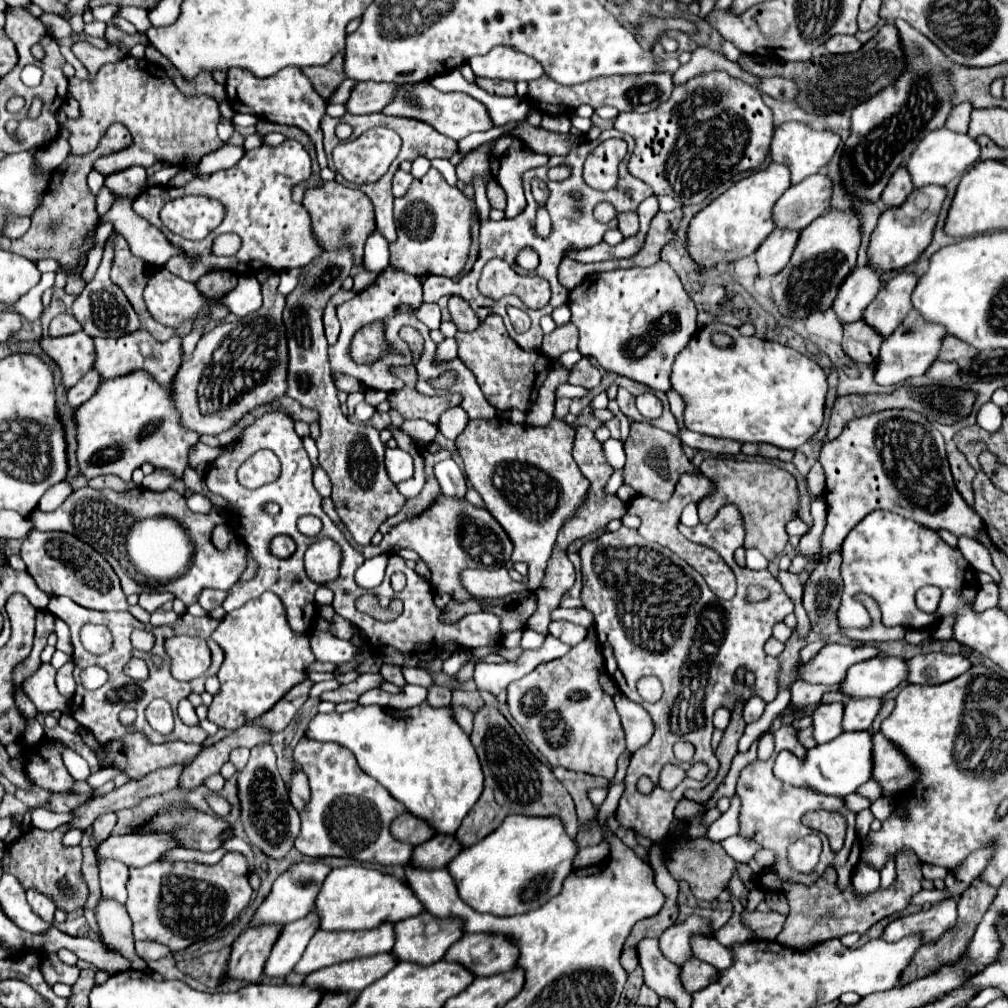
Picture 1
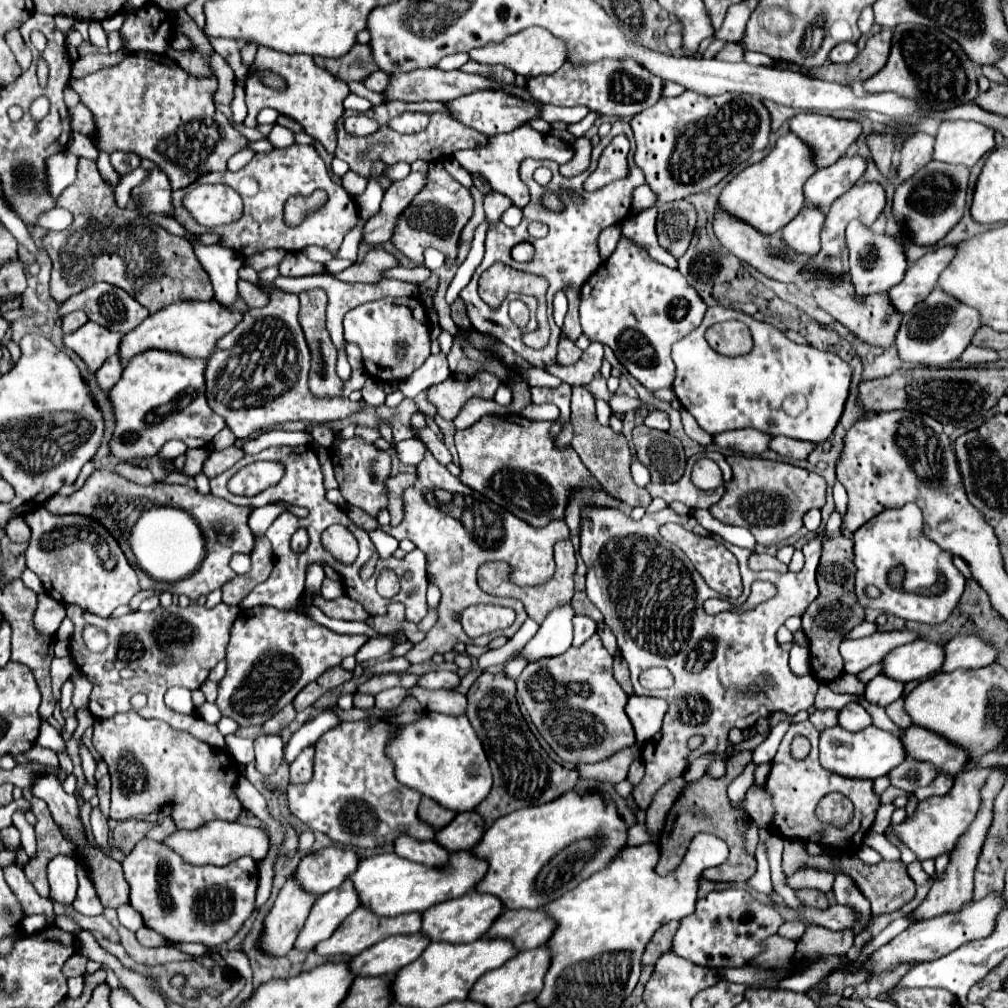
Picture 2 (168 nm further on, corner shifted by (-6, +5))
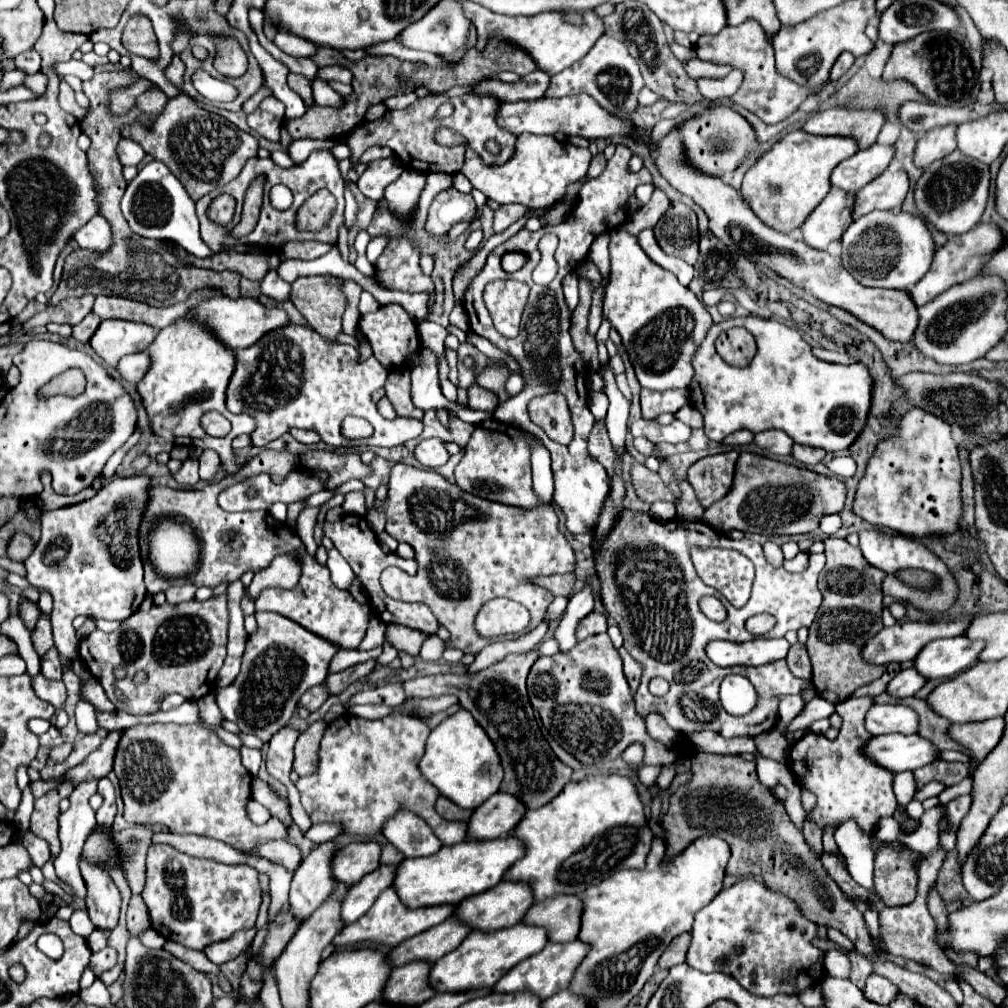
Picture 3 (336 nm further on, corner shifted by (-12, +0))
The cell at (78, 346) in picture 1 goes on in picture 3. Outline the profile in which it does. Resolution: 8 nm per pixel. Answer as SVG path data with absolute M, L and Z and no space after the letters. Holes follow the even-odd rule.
M103 320L91 338L91 346L109 366L117 366L123 356L147 350L157 332L157 328L143 322Z

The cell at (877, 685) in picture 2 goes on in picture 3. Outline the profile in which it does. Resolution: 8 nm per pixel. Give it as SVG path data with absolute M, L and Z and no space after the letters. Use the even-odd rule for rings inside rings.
M907 668L907 670L901 670L893 680L891 684L887 686L887 692L893 694L893 696L899 696L899 698L905 698L905 696L915 696L917 690L921 690L925 686L927 678L921 676L917 672L917 668Z

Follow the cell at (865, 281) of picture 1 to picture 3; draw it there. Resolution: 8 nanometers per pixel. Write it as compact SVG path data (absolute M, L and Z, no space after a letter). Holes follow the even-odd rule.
M873 210L857 218L841 238L841 262L851 276L873 288L911 290L929 270L935 254L935 242L927 222L905 210Z

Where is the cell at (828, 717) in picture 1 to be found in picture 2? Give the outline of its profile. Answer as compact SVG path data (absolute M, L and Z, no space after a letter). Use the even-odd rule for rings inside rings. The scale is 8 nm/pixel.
M847 703L837 717L837 725L847 731L859 731L863 727L871 725L871 717L859 703Z

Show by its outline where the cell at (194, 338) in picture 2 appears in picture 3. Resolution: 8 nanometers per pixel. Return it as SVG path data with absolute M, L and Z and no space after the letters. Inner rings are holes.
M217 296L213 300L201 302L189 314L193 314L199 322L209 326L217 334L217 338L221 342L225 342L227 348L233 348L233 350L249 348L257 340L261 340L265 334L269 334L271 330L279 330L279 328L285 328L291 324L291 320L287 318L287 312L283 308L267 308L257 298L243 298L243 296L239 296L237 300Z

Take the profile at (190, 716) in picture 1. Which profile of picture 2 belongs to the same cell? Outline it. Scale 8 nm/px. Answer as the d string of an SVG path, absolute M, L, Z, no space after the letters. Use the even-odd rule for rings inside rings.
M175 687L175 689L167 691L167 693L165 693L165 703L167 703L171 709L179 711L179 713L195 715L195 711L197 711L195 705L193 705L193 699L191 699L191 691L187 691L187 689Z

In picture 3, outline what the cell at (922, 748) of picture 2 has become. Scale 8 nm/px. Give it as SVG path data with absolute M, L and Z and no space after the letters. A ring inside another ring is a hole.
M997 716L983 722L967 722L953 724L949 728L949 736L957 740L961 746L971 750L971 762L983 760L1001 740L1005 730L1005 718Z

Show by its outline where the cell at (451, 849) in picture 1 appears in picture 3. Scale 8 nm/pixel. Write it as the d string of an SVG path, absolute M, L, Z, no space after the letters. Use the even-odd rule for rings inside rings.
M497 792L475 808L469 820L469 838L495 840L499 836L509 836L525 812L527 806L523 800L509 792Z

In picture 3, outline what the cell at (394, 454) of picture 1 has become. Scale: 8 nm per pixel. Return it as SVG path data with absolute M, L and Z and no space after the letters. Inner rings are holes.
M427 438L423 440L417 448L415 448L415 458L423 464L423 466L443 466L449 460L449 452L445 448L445 442L441 438Z

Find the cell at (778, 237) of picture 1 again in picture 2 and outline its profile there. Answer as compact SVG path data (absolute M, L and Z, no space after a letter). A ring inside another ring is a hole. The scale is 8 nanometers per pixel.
M803 207L791 223L781 231L781 239L789 249L801 255L815 255L819 251L819 231L823 225L823 213L817 207Z

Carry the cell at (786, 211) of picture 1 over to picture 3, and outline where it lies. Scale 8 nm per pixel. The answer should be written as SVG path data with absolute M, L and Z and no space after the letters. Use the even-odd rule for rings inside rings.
M873 144L871 148L859 150L855 156L843 160L831 174L831 184L837 188L847 188L849 192L861 190L873 178L877 178L893 160L893 144Z

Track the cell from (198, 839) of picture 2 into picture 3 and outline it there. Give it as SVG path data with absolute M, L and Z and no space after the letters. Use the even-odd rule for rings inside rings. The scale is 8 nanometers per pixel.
M275 840L275 842L269 842L269 844L261 844L261 848L255 848L251 850L251 854L261 854L281 866L285 866L289 872L295 872L301 864L301 850L289 842L281 842L281 840Z

